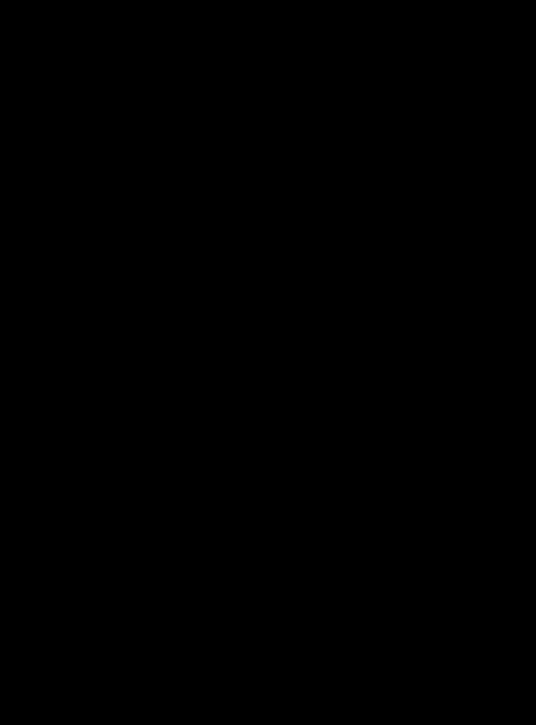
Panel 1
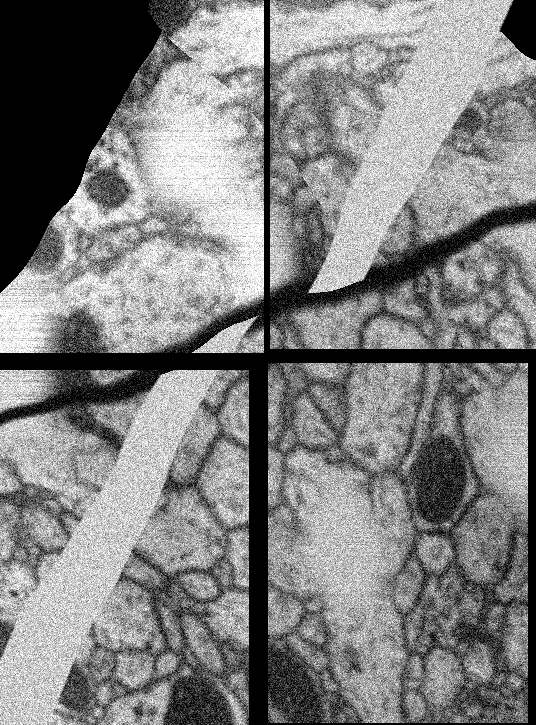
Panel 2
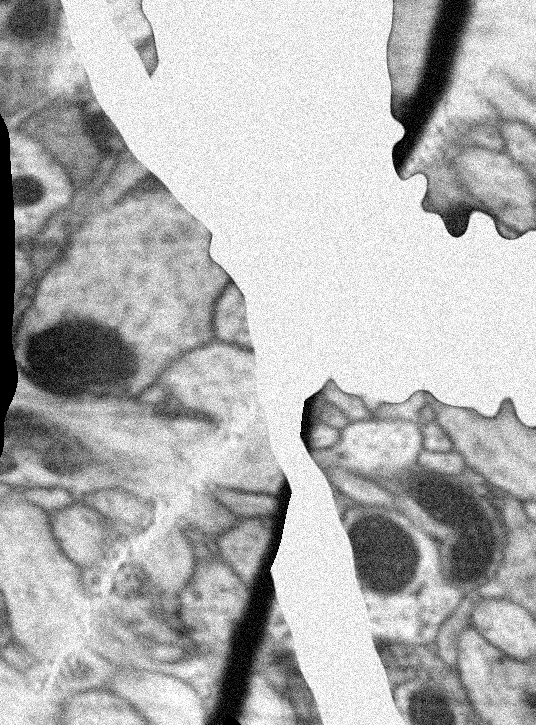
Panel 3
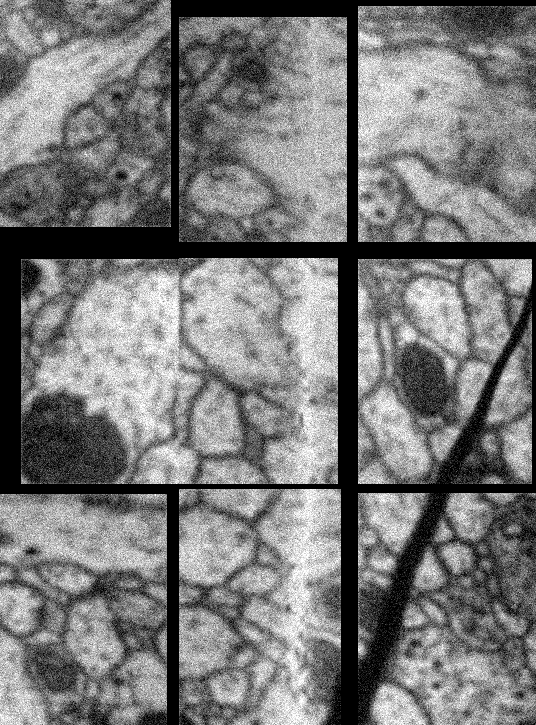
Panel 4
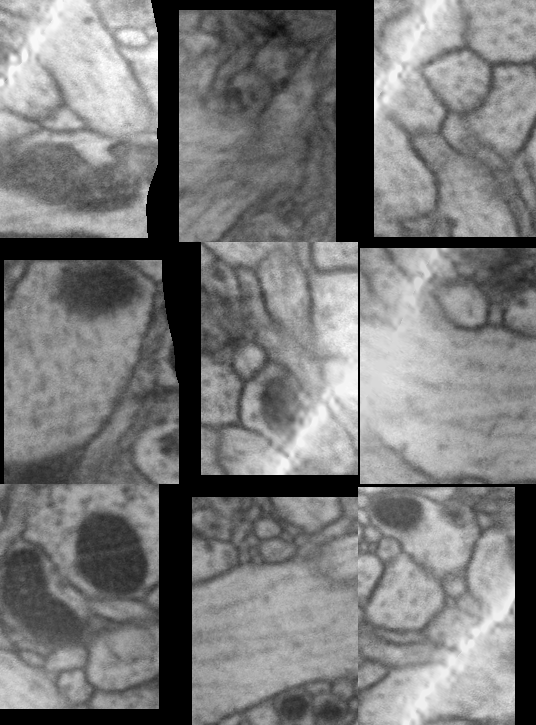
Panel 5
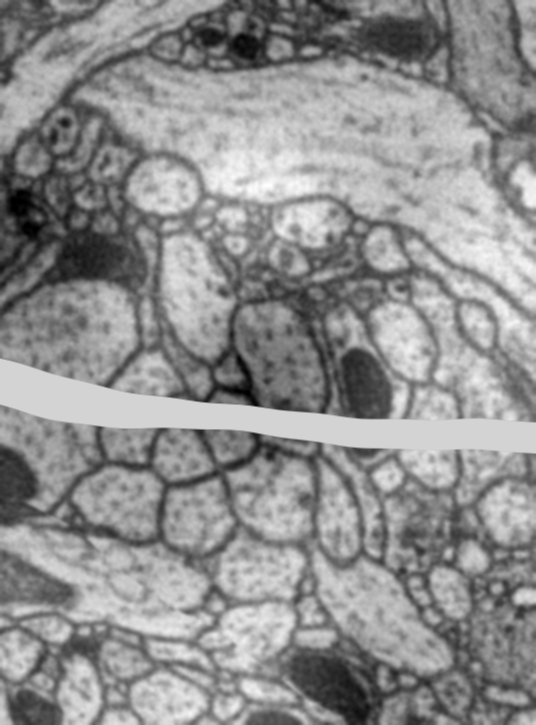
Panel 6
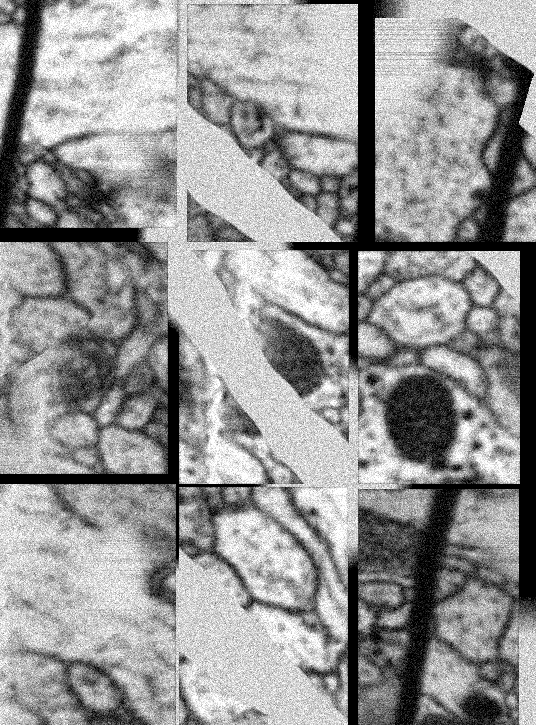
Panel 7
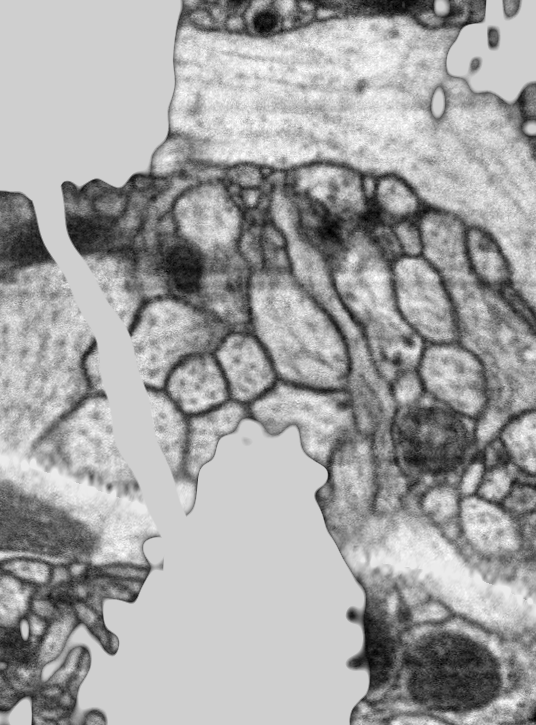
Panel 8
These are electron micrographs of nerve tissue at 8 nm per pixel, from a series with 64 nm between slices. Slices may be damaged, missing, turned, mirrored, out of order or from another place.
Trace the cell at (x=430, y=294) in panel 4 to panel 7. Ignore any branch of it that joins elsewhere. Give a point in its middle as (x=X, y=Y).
(x=16, y=249)

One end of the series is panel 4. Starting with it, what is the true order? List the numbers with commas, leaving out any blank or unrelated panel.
4, 2, 3, 6, 5, 8, 7

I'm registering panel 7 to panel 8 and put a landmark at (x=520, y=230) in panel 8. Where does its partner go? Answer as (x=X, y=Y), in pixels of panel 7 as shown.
(x=139, y=658)

